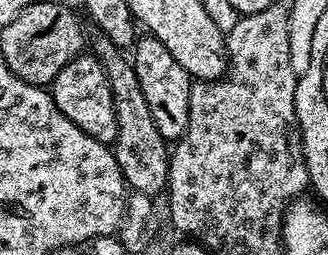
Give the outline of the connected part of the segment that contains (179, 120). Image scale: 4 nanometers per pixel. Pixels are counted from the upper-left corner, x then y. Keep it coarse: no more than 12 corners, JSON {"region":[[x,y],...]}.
{"region":[[138,36],[131,60],[151,119],[169,143],[189,122],[189,73]]}

